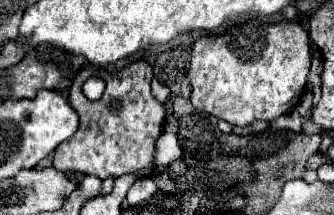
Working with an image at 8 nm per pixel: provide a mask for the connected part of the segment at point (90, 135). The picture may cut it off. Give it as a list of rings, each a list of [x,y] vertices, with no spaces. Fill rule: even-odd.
[[[135,61],[129,67],[123,67],[115,73],[109,73],[105,69],[81,69],[77,73],[77,77],[73,79],[73,85],[69,89],[69,105],[77,111],[79,115],[79,129],[75,131],[75,135],[71,139],[67,139],[65,143],[57,145],[57,151],[53,153],[53,167],[63,171],[63,173],[83,173],[83,175],[95,175],[99,179],[107,179],[107,177],[119,177],[119,175],[127,175],[133,173],[137,177],[155,177],[155,141],[159,139],[161,131],[163,131],[163,123],[165,123],[165,109],[163,105],[151,95],[151,79],[153,79],[153,67],[149,63]],[[89,77],[101,77],[105,79],[107,87],[105,93],[99,101],[89,101],[81,87],[85,83],[85,79]]]

